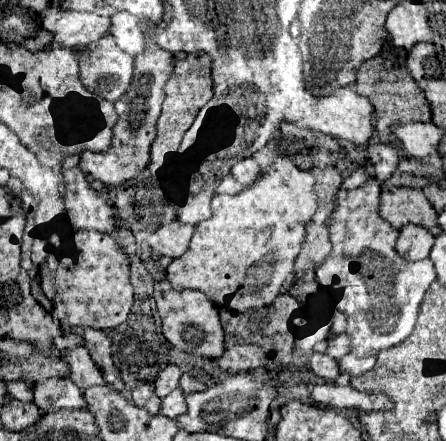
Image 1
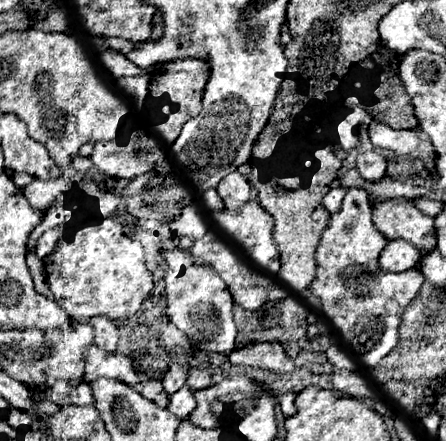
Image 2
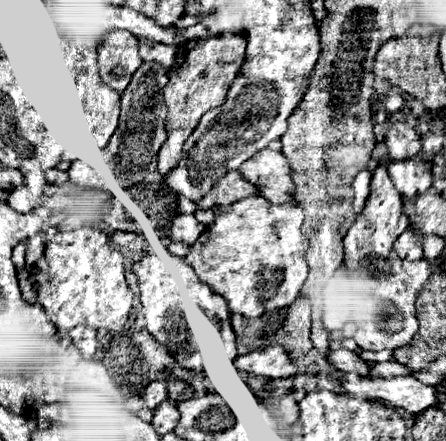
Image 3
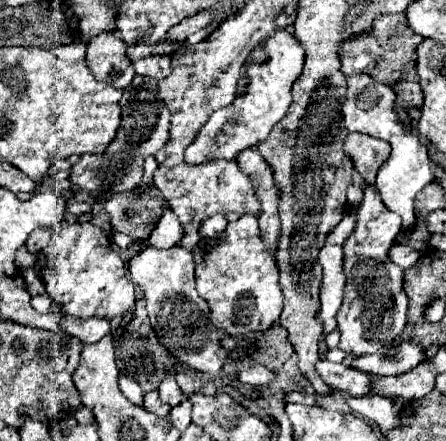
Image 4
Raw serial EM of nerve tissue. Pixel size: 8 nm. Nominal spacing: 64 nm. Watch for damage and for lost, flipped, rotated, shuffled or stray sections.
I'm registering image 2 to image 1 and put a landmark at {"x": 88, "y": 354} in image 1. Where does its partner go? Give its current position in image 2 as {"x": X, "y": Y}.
{"x": 97, "y": 347}

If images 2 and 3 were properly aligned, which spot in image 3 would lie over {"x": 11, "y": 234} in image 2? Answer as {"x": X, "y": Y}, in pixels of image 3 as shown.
{"x": 0, "y": 242}

